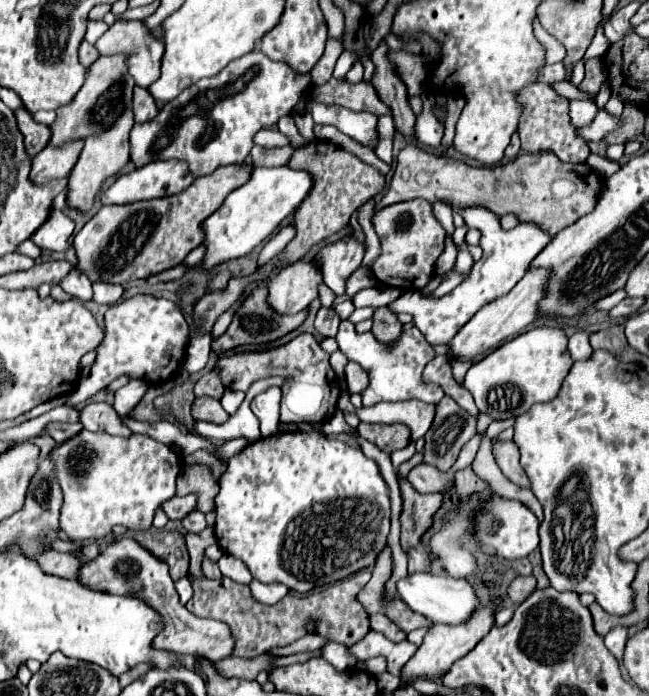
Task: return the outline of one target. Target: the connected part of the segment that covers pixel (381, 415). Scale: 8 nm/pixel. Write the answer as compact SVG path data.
M341 383L342 393L337 402L337 408L342 412L356 415L361 421L367 423L403 423L411 429L411 441L421 439L427 429L431 427L431 421L435 417L435 407L421 403L417 399L405 401L405 403L379 403L375 407L355 408L350 402L350 394Z

